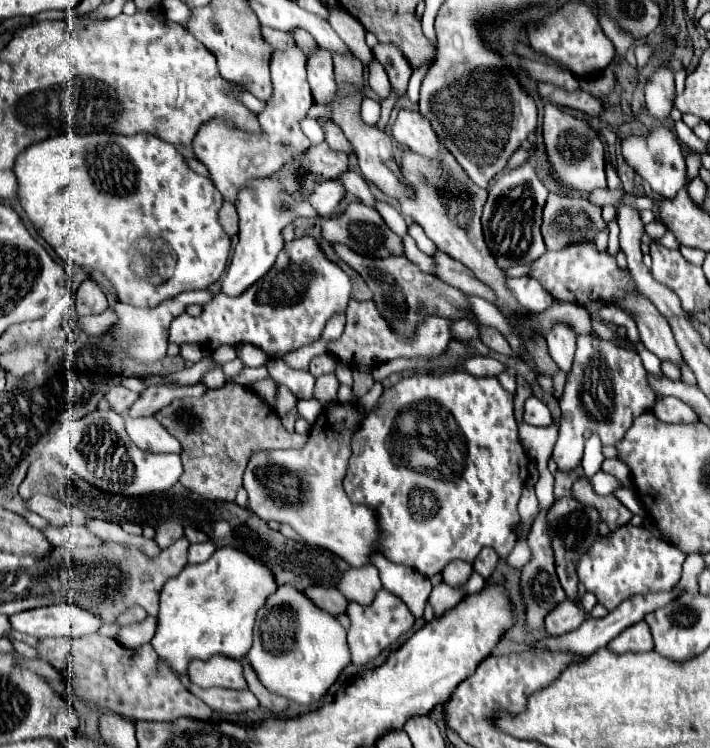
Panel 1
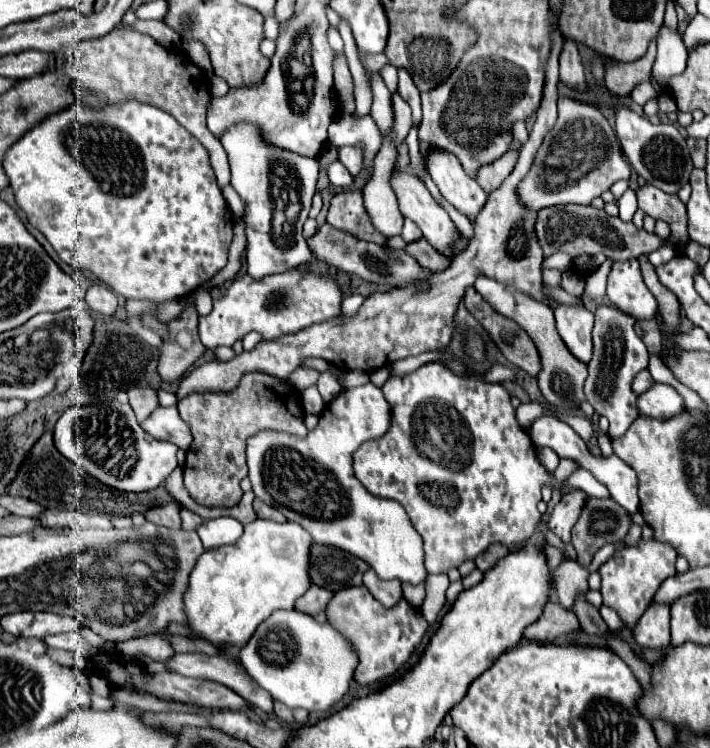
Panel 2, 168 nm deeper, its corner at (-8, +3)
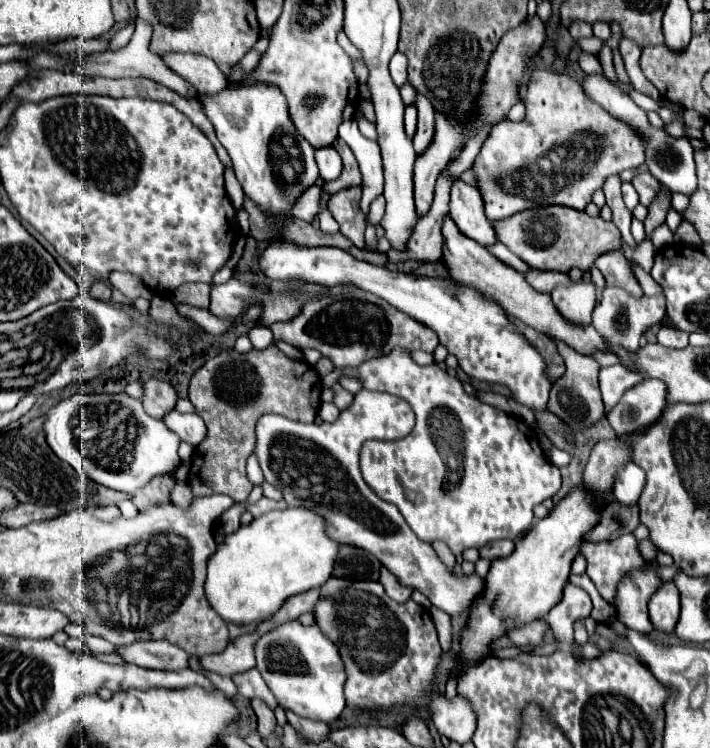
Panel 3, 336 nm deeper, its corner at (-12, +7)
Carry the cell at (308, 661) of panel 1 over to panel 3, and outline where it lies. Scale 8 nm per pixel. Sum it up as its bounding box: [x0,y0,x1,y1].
[254,620,344,722]

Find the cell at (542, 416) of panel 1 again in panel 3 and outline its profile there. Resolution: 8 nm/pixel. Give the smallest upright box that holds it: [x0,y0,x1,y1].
[612,462,644,504]

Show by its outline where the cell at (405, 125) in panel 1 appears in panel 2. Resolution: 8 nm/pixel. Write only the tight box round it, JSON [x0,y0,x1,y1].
[426,150,488,224]

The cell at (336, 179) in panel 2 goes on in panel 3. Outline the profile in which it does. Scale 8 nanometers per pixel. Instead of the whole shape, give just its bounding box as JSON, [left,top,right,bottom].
[316,146,342,182]

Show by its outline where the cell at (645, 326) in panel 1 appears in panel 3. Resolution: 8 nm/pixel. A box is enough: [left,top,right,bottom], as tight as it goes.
[594,250,644,298]

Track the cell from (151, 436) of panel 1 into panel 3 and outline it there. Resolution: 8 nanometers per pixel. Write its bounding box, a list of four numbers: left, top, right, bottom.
[162,410,206,446]

